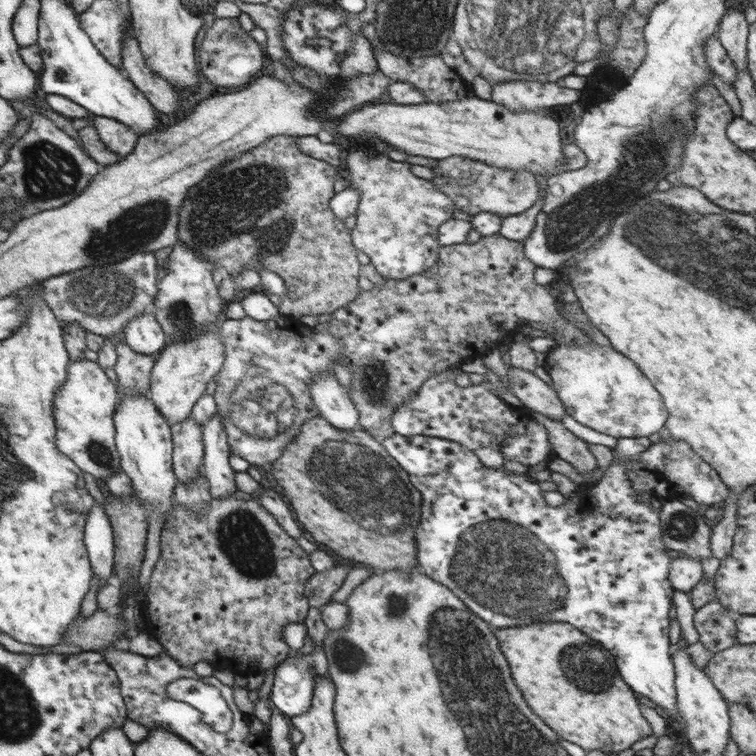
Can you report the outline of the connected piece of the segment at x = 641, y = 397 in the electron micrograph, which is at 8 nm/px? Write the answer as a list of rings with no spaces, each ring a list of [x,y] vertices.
[[[592,341],[580,346],[561,343],[546,354],[542,367],[552,377],[567,414],[582,426],[617,439],[649,437],[665,426],[668,411],[660,393],[622,352]]]

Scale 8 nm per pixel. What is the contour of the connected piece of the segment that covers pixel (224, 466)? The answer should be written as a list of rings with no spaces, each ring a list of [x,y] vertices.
[[[218,409],[214,416],[201,425],[205,446],[203,456],[204,475],[209,482],[210,494],[216,498],[230,498],[238,492],[236,471],[230,467],[227,434],[222,426],[222,416]]]

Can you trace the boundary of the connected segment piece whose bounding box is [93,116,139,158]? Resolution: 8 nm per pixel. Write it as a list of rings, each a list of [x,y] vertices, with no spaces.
[[[95,116],[94,126],[108,149],[124,158],[136,148],[139,135],[122,122],[105,116]]]

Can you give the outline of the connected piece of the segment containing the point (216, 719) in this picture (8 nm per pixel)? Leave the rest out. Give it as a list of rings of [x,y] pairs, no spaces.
[[[179,678],[167,686],[170,698],[190,704],[201,715],[202,723],[218,733],[228,733],[233,726],[233,712],[220,689],[194,678]]]

